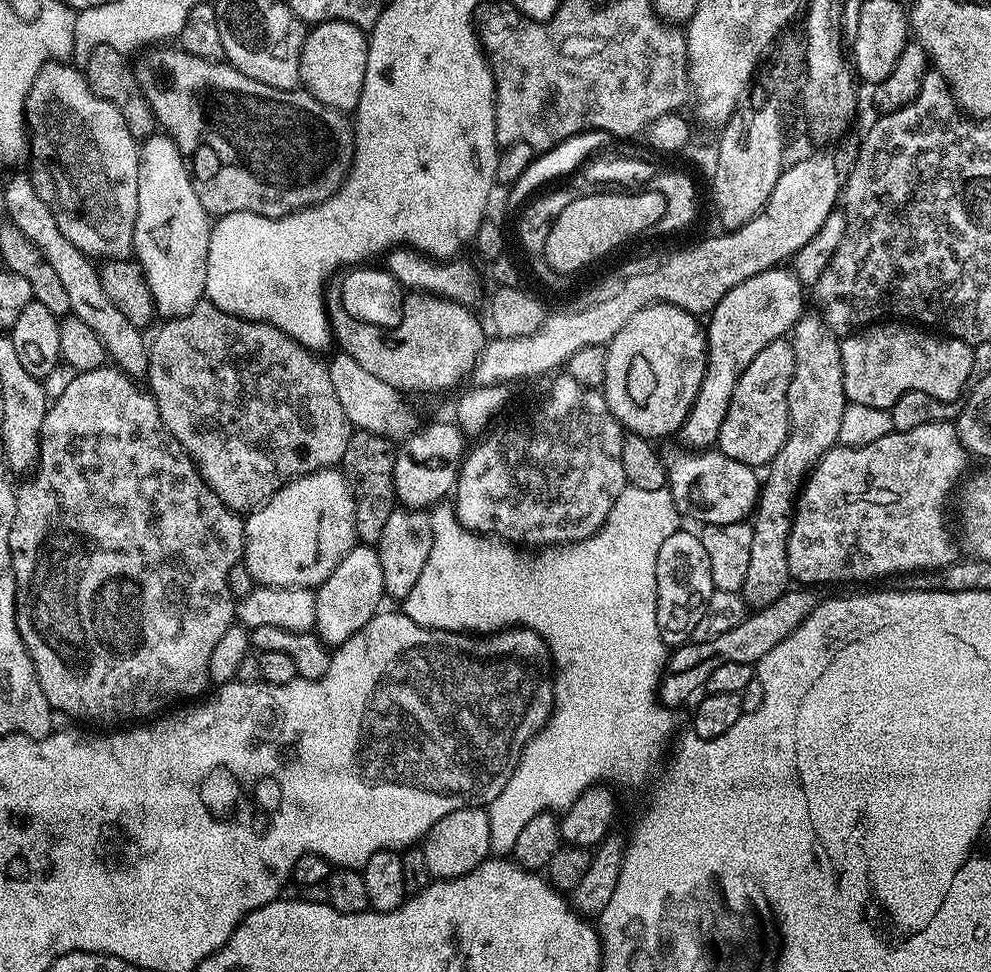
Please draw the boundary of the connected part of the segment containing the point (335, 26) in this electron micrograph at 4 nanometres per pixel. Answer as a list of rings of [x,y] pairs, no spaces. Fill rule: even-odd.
[[[327,20],[324,24],[315,25],[305,35],[302,54],[300,55],[300,84],[318,102],[328,108],[337,108],[345,114],[355,113],[358,98],[362,94],[362,82],[366,78],[366,58],[368,57],[368,36],[365,29],[341,20]]]

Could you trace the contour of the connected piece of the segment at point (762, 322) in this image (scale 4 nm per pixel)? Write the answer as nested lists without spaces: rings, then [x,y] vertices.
[[[777,266],[762,274],[754,274],[754,278],[746,278],[734,290],[730,290],[711,311],[716,317],[716,324],[707,321],[706,328],[772,328],[772,336],[779,341],[798,320],[804,308],[802,285],[791,271]]]

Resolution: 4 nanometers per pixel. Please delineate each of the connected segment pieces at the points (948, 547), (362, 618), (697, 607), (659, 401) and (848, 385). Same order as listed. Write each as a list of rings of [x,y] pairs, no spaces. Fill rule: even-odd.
[[[941,418],[929,424],[914,426],[914,430],[906,430],[905,432],[893,430],[874,442],[860,445],[859,448],[833,446],[825,453],[824,457],[808,473],[794,505],[792,529],[788,539],[788,574],[793,581],[801,580],[804,583],[801,585],[804,586],[816,586],[812,584],[860,584],[863,580],[884,580],[887,576],[900,575],[903,577],[905,574],[930,572],[937,568],[944,568],[948,564],[956,563],[958,559],[956,544],[952,541],[951,534],[944,529],[944,524],[940,519],[944,516],[944,499],[951,494],[956,479],[963,474],[964,467],[970,460],[970,453],[960,441],[957,425],[952,422],[947,424],[946,420]]]
[[[354,546],[344,555],[342,562],[315,589],[316,626],[315,633],[323,644],[339,646],[345,644],[366,622],[370,622],[381,611],[380,600],[385,599],[382,582],[382,566],[372,546]]]
[[[696,550],[693,556],[668,555],[660,555],[656,563],[656,626],[665,645],[679,646],[698,626],[698,618],[702,618],[714,589],[710,562],[702,550]]]
[[[654,303],[638,310],[607,345],[602,391],[616,420],[629,433],[647,438],[679,433],[702,386],[707,368],[707,342],[701,321],[673,304]]]
[[[868,326],[863,330],[853,331],[839,341],[842,386],[844,395],[851,403],[888,410],[907,392],[930,394],[937,402],[956,400],[960,395],[961,399],[965,395],[974,376],[973,345],[966,343],[965,340],[951,339],[944,334],[933,334],[920,326],[880,327],[884,326]]]

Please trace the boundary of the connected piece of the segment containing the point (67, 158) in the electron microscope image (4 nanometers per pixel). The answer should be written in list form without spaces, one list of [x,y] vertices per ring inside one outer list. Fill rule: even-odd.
[[[68,62],[44,64],[38,72],[38,78],[30,86],[30,94],[24,107],[26,127],[30,133],[30,146],[33,151],[47,152],[46,160],[58,174],[66,174],[63,183],[72,187],[76,204],[86,202],[88,216],[92,216],[92,224],[108,236],[108,244],[120,252],[120,248],[133,251],[134,222],[138,212],[138,166],[140,165],[140,144],[130,134],[126,126],[126,118],[118,114],[116,107],[98,98],[94,90],[90,90],[88,79],[79,67]],[[60,146],[60,162],[55,160],[56,148]]]

